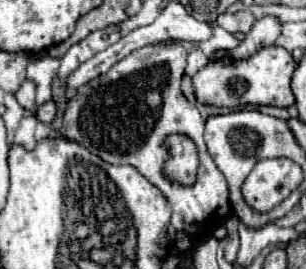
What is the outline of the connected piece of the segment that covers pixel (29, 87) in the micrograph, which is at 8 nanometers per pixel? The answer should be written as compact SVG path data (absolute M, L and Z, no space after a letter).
M24 82L22 86L20 86L20 90L16 92L16 100L30 112L30 114L34 114L34 110L36 110L36 104L34 104L34 90L36 90L36 86L34 86L34 82Z

